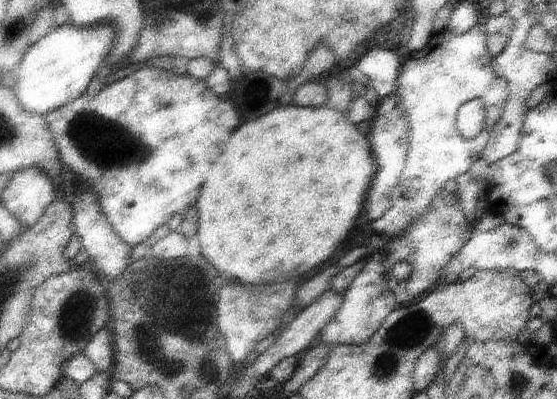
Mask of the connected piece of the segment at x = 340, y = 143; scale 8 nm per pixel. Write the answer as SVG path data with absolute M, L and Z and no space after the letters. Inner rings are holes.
M283 105L277 107L273 111L269 111L267 115L261 115L253 121L247 121L243 125L239 125L229 141L225 143L225 149L221 151L221 155L213 161L213 167L209 171L209 175L205 177L201 189L199 189L199 197L195 203L197 209L197 241L201 245L201 255L219 271L219 273L229 273L231 277L237 279L237 283L243 285L277 285L283 283L291 277L301 279L303 273L311 271L313 267L321 265L323 261L327 261L333 251L341 245L341 241L349 235L349 231L353 229L357 215L361 213L361 209L365 209L365 199L367 199L367 191L369 185L375 177L377 165L375 165L375 157L369 145L367 135L363 135L359 131L357 125L353 125L347 115L329 109L329 107L295 107L295 105Z

